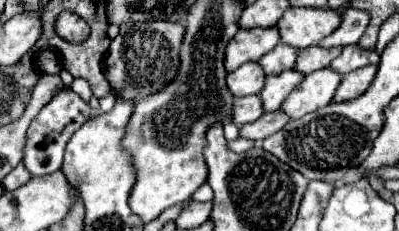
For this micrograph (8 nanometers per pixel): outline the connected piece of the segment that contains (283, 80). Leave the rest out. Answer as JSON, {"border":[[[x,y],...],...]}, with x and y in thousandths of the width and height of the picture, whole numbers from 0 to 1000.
{"border":[[[724,299],[699,325],[669,325],[664,377],[654,394],[659,472],[664,481],[699,481],[709,437],[719,429],[719,411],[759,351],[759,325],[764,316],[749,316],[744,299]]]}

